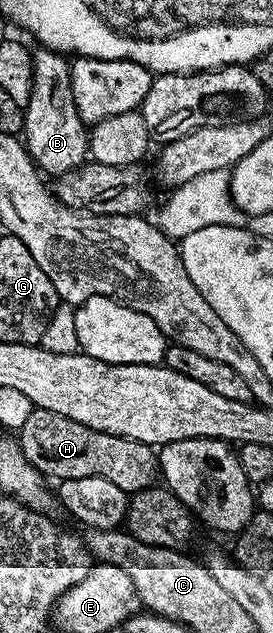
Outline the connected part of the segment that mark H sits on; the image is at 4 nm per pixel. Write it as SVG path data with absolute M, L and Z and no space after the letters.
M34 407L31 415L27 415L27 423L19 430L19 440L25 458L43 475L50 473L57 477L58 482L102 477L115 483L126 495L132 495L150 488L159 477L159 457L154 446L83 427L83 423L75 423L75 419L67 419L67 415L55 415L55 411Z

